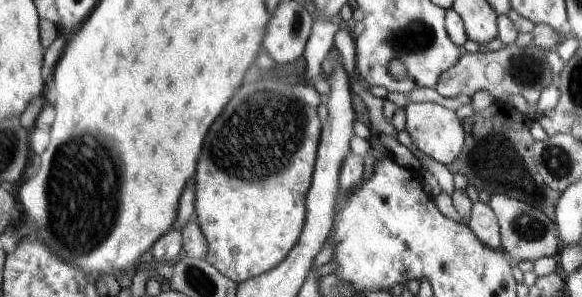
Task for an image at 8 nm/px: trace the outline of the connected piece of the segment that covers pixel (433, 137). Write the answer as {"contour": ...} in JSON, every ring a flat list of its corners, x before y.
{"contour":[[409,103,406,111,406,131,410,134,411,142,422,151,422,154,430,155,435,162,451,163,459,156,465,144,465,131,462,120,457,117,454,110,438,103]]}

